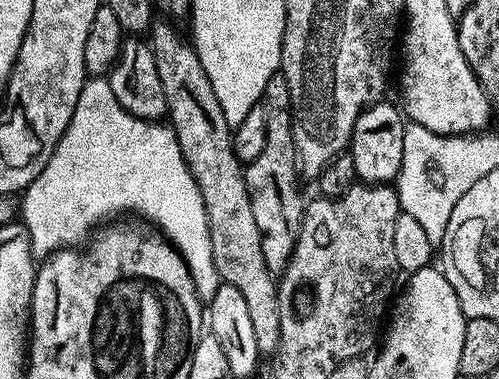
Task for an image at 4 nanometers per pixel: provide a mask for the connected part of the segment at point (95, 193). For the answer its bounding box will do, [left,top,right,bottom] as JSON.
[22,77,221,301]

